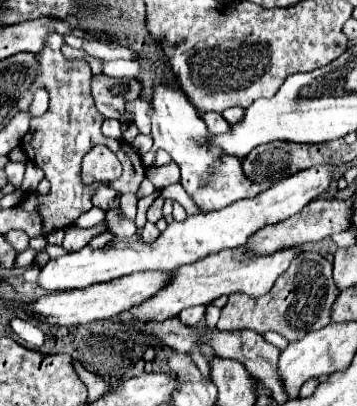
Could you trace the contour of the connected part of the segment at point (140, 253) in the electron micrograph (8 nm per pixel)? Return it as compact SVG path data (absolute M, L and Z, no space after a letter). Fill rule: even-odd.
M317 165L281 179L271 189L263 191L259 197L235 201L219 211L191 215L183 223L173 221L151 245L145 245L143 241L131 241L131 243L111 241L103 249L91 249L87 245L77 253L51 259L45 267L41 267L37 285L45 291L81 289L81 287L105 283L117 277L125 277L137 271L173 271L191 261L199 261L211 253L241 247L247 243L247 237L251 237L251 233L259 231L265 225L275 225L279 221L285 221L287 217L299 213L309 201L319 197L323 191L327 191L333 179L333 171L335 169L327 169L327 165Z

